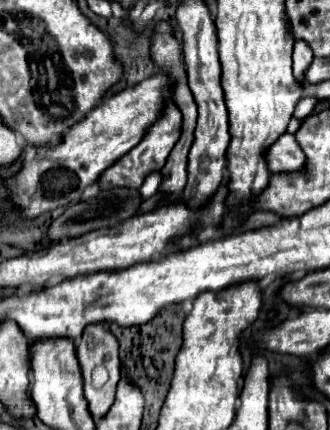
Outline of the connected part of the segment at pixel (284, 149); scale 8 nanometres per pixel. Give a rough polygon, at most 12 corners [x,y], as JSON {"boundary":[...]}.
{"boundary":[[284,132],[268,150],[272,172],[294,172],[304,152],[292,134]]}

